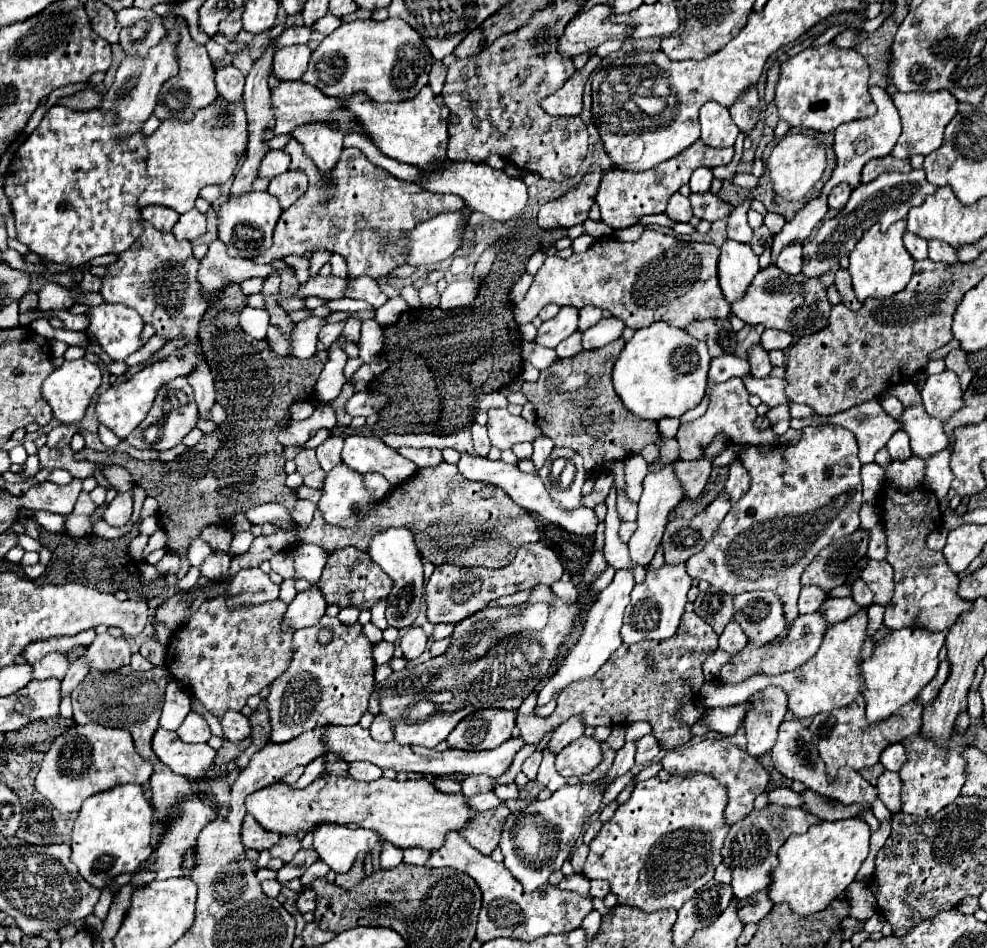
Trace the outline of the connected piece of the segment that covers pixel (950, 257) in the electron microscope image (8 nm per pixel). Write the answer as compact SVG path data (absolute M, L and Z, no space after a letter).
M930 240L928 248L930 248L930 260L934 262L946 262L946 264L958 262L954 248L950 244L944 244L942 240Z

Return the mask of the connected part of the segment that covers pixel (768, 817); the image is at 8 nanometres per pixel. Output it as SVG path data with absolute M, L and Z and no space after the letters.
M768 804L766 808L752 810L744 820L732 824L722 848L722 856L724 864L732 868L734 896L748 898L754 892L768 888L768 884L772 882L772 872L778 864L778 848L788 840L788 836L802 834L816 822L820 822L820 818L802 808L784 808L778 804Z

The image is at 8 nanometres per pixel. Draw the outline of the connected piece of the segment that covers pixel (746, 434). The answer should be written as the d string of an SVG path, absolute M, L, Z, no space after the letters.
M730 378L722 384L716 384L710 388L710 406L706 414L694 422L682 422L680 430L676 434L676 440L680 442L680 460L700 460L704 456L704 448L712 444L716 436L726 436L734 444L774 444L778 442L778 436L770 427L764 432L760 432L754 426L756 420L756 408L748 404L748 390L744 388L744 382L740 378Z

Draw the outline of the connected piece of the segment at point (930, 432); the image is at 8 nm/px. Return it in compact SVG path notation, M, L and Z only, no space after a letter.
M910 406L904 410L904 414L898 418L902 422L902 430L910 436L912 452L920 458L930 458L936 452L942 452L948 448L948 436L944 432L944 424L928 412L924 412L924 406Z

